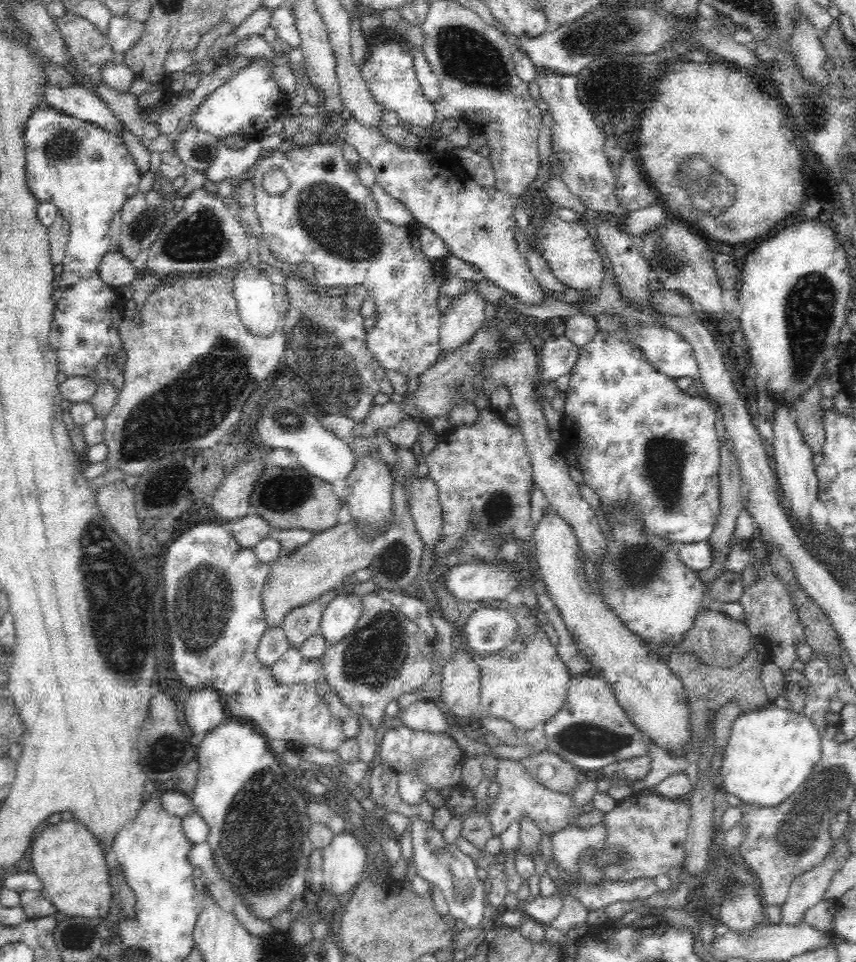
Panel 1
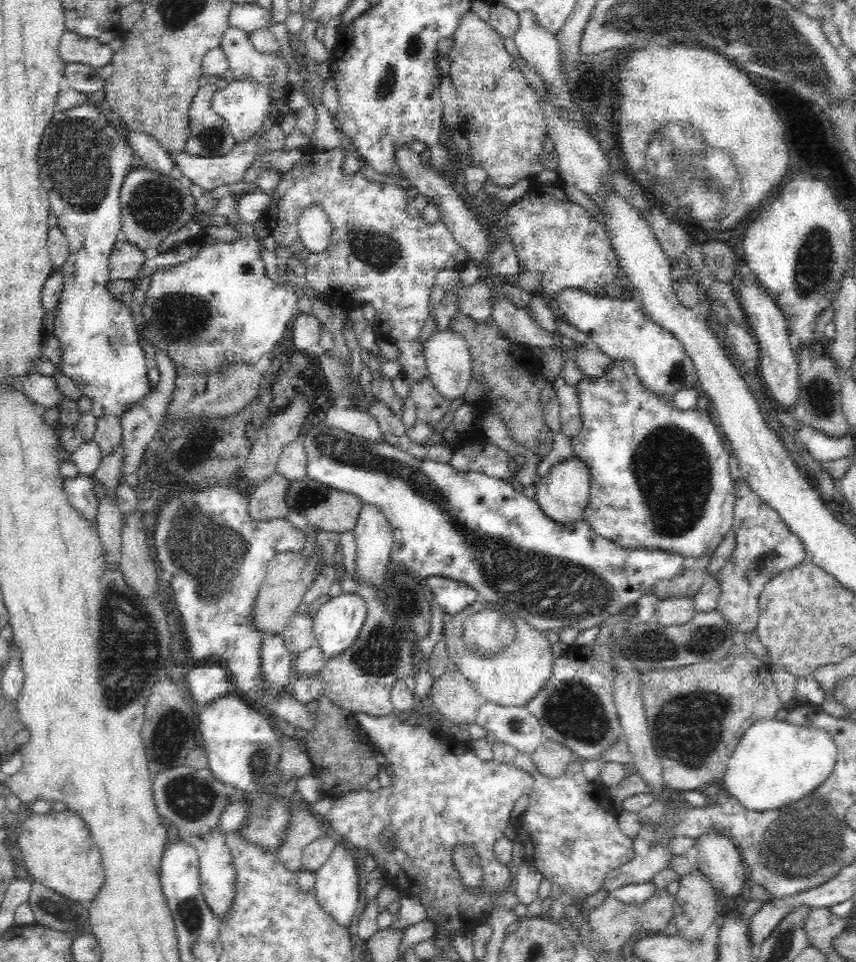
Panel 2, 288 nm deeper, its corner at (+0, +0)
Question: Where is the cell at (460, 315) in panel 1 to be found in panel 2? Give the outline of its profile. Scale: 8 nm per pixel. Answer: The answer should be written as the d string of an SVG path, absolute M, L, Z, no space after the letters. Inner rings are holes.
M440 330L434 332L428 342L424 344L424 358L426 358L426 370L428 370L428 380L434 384L434 388L440 392L442 398L456 402L458 398L464 398L464 392L470 384L472 378L472 354L470 354L470 344L460 332L454 330Z

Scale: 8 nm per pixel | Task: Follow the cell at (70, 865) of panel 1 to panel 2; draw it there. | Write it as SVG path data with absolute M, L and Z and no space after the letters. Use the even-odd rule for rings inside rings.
M62 810L48 814L30 814L30 818L22 824L18 848L24 856L32 882L40 882L60 896L86 906L98 896L106 878L102 856L96 842L92 840L88 826L76 812Z

